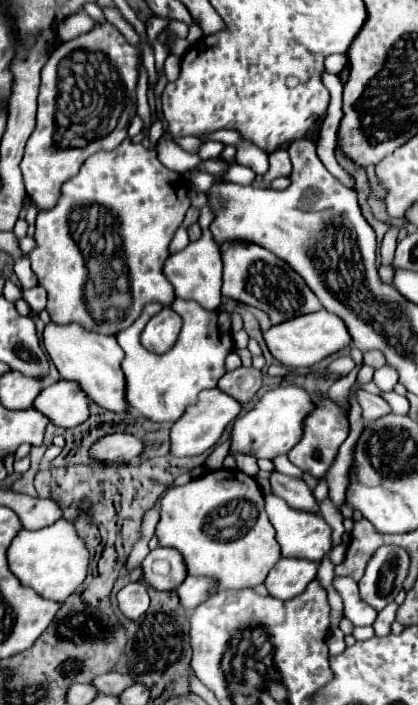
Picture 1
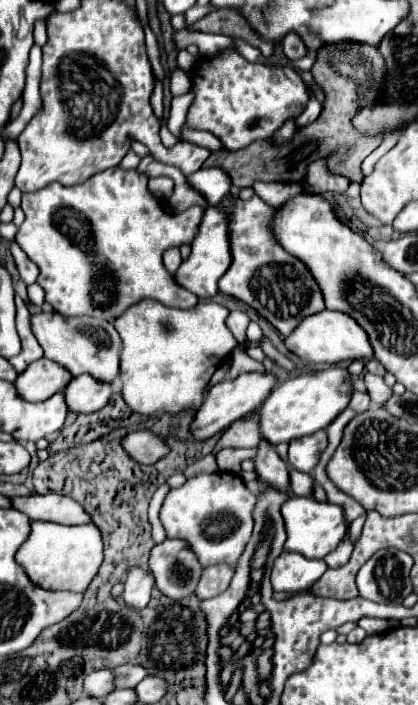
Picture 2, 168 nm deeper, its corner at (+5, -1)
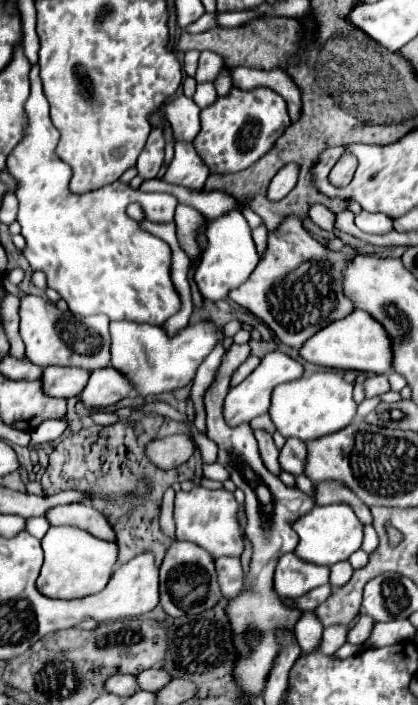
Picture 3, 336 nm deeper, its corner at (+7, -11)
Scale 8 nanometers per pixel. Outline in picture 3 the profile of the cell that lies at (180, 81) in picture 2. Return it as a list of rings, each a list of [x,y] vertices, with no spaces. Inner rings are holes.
[[[175,96],[165,104],[167,119],[173,129],[175,142],[191,142],[201,129],[199,106],[187,96]]]

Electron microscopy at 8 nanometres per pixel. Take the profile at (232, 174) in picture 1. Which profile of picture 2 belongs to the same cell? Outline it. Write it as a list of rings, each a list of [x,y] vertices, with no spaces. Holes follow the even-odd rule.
[[[201,168],[195,174],[187,176],[187,184],[205,198],[207,206],[217,206],[231,188],[231,180],[225,170],[219,168]]]

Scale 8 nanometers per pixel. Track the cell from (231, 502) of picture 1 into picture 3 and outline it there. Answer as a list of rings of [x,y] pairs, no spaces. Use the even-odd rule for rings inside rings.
[[[195,486],[193,490],[180,490],[175,494],[173,520],[177,526],[177,540],[189,540],[201,548],[205,548],[215,560],[221,556],[241,556],[245,546],[245,534],[241,530],[241,522],[237,520],[237,512],[241,512],[241,504],[237,504],[233,492],[219,488],[207,490],[203,486]]]

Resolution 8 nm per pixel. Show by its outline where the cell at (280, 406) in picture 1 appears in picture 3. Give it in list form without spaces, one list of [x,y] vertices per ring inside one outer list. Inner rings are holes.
[[[325,370],[277,386],[273,390],[269,414],[277,432],[283,438],[299,438],[303,442],[309,442],[313,438],[317,440],[321,436],[327,436],[329,432],[345,428],[353,420],[355,410],[357,404],[353,400],[353,384],[345,382],[341,374]]]

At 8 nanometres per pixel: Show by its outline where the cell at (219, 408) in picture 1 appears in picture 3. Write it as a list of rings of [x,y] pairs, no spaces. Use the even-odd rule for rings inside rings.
[[[269,352],[261,360],[261,364],[257,366],[257,370],[253,374],[249,374],[239,386],[229,390],[229,394],[225,398],[225,404],[223,404],[225,422],[229,426],[237,426],[237,424],[251,422],[253,418],[257,418],[261,414],[267,414],[267,410],[271,406],[271,392],[273,392],[273,388],[279,386],[279,384],[285,384],[289,380],[297,380],[301,376],[303,376],[303,366],[299,362],[295,362],[293,358],[289,358],[283,352]]]

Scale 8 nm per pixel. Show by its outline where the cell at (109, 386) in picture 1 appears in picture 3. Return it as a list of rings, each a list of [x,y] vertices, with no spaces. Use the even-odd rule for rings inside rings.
[[[23,296],[19,308],[21,324],[19,332],[27,346],[27,358],[33,364],[47,366],[73,366],[89,372],[111,364],[109,352],[109,318],[107,316],[73,316],[71,312],[59,312],[43,296]]]

